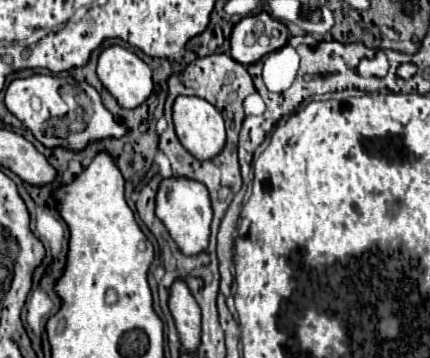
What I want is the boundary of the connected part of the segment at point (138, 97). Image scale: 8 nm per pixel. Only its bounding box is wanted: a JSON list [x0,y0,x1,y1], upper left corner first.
[97,46,153,108]

